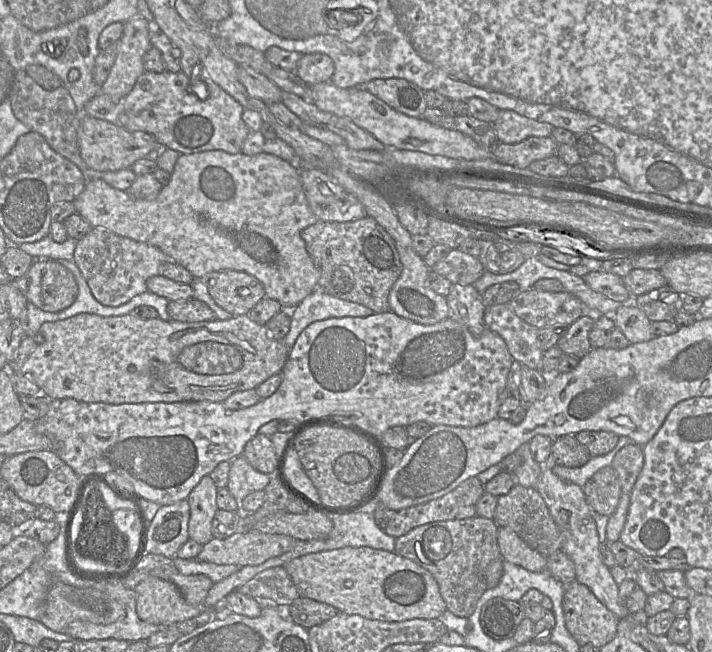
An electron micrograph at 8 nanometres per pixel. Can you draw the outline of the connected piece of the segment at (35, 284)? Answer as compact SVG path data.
M35 258L27 272L13 281L28 302L45 312L59 312L68 308L78 295L78 286L73 274L52 259Z

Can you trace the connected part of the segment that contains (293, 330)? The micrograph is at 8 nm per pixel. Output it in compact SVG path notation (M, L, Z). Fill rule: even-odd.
M320 289L314 290L306 298L304 298L294 309L283 309L289 311L290 327L287 335L282 339L282 342L290 349L296 342L300 333L311 323L325 320L328 318L342 317L366 317L374 312L367 307L350 301L336 298L330 294L323 292Z

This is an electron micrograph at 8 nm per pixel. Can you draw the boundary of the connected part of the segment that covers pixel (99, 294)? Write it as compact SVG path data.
M92 228L85 237L76 241L73 261L93 297L104 306L118 307L148 291L147 280L160 275L160 265L171 260L155 246L116 235L103 228Z

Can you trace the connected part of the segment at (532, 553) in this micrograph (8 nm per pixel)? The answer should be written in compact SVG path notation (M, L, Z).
M499 527L497 540L503 560L530 572L546 571L547 557L530 547L512 530Z

